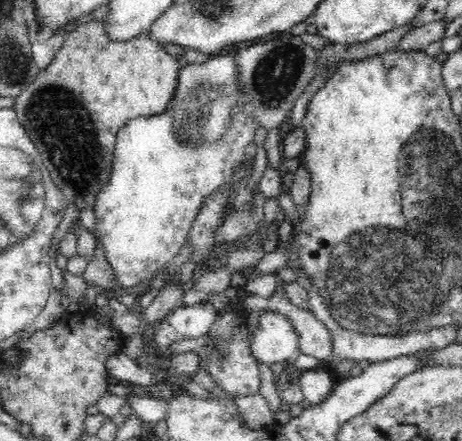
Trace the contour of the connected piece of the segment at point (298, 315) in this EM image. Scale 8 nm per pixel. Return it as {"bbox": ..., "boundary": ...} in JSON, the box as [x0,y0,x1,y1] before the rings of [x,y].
{"bbox":[242,293,334,364],"boundary":[[[277,293],[269,299],[247,296],[242,301],[243,311],[274,311],[286,316],[298,333],[298,353],[313,355],[326,364],[333,355],[334,338],[312,311],[300,309],[286,295]]]}

